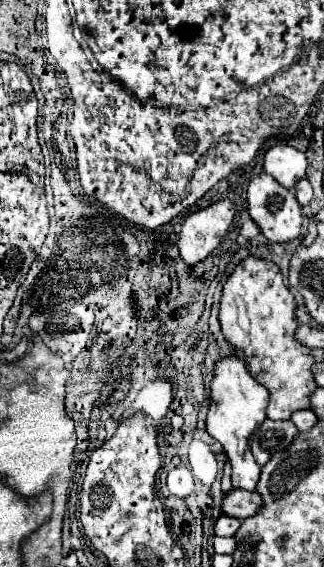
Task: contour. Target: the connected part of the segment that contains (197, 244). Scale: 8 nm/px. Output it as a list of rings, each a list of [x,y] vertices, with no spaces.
[[[229,199],[217,201],[215,205],[191,213],[185,219],[177,241],[181,259],[191,267],[203,261],[221,243],[223,235],[233,223],[233,217],[235,207]]]

